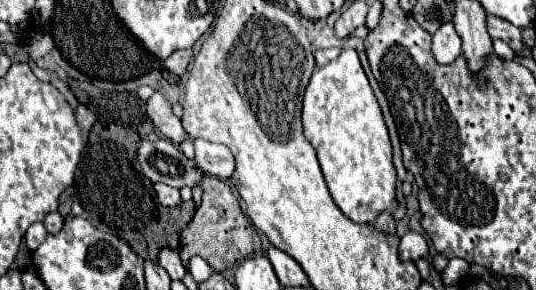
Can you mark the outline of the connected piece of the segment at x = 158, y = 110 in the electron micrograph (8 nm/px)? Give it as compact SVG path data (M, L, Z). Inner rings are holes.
M154 93L154 95L148 99L146 111L148 111L148 117L152 119L154 127L158 127L158 131L160 131L166 139L170 139L172 143L178 143L178 145L180 145L180 143L192 139L192 137L184 131L180 119L172 113L170 101L168 101L164 95Z

